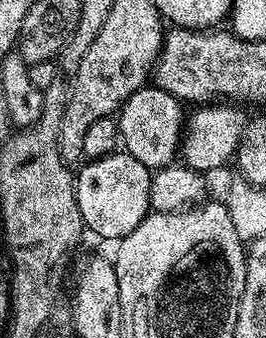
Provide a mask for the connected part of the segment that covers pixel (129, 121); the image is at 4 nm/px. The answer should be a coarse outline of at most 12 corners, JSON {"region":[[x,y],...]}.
{"region":[[153,85],[117,112],[121,146],[145,167],[175,162],[183,100]]}

